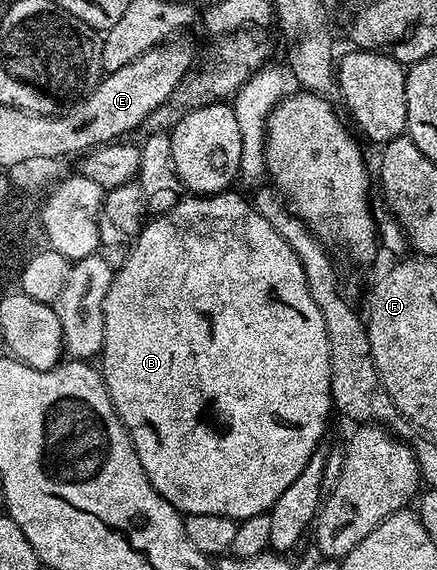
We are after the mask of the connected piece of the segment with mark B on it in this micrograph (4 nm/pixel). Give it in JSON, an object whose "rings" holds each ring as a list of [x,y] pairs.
{"rings":[[[225,190],[214,196],[185,195],[172,209],[149,219],[140,229],[140,236],[130,250],[126,262],[121,268],[115,269],[112,285],[104,299],[104,350],[98,357],[98,368],[103,375],[104,385],[108,388],[110,398],[114,402],[114,410],[120,416],[121,422],[126,426],[134,442],[134,450],[142,462],[142,470],[146,470],[154,490],[158,490],[158,494],[162,494],[162,498],[166,498],[166,502],[173,504],[177,512],[181,514],[218,514],[239,522],[271,512],[274,502],[282,498],[286,486],[290,486],[290,482],[294,482],[294,478],[298,478],[298,474],[302,474],[302,470],[306,470],[308,463],[317,455],[316,447],[319,446],[320,439],[323,438],[324,431],[328,428],[328,415],[333,415],[334,409],[330,390],[330,342],[326,334],[326,322],[322,318],[322,310],[318,310],[318,306],[314,306],[314,298],[310,298],[306,274],[294,250],[286,242],[286,238],[282,238],[282,234],[278,234],[278,230],[274,230],[274,226],[270,226],[270,222],[266,222],[266,218],[262,218],[260,211],[249,201],[247,204],[242,197],[235,196],[232,192],[234,191]]]}

